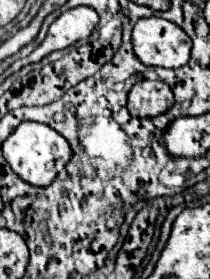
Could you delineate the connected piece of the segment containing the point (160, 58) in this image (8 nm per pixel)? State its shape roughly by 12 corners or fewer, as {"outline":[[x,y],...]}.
{"outline":[[151,16],[133,26],[133,52],[165,68],[169,48],[191,48],[177,24]]}

